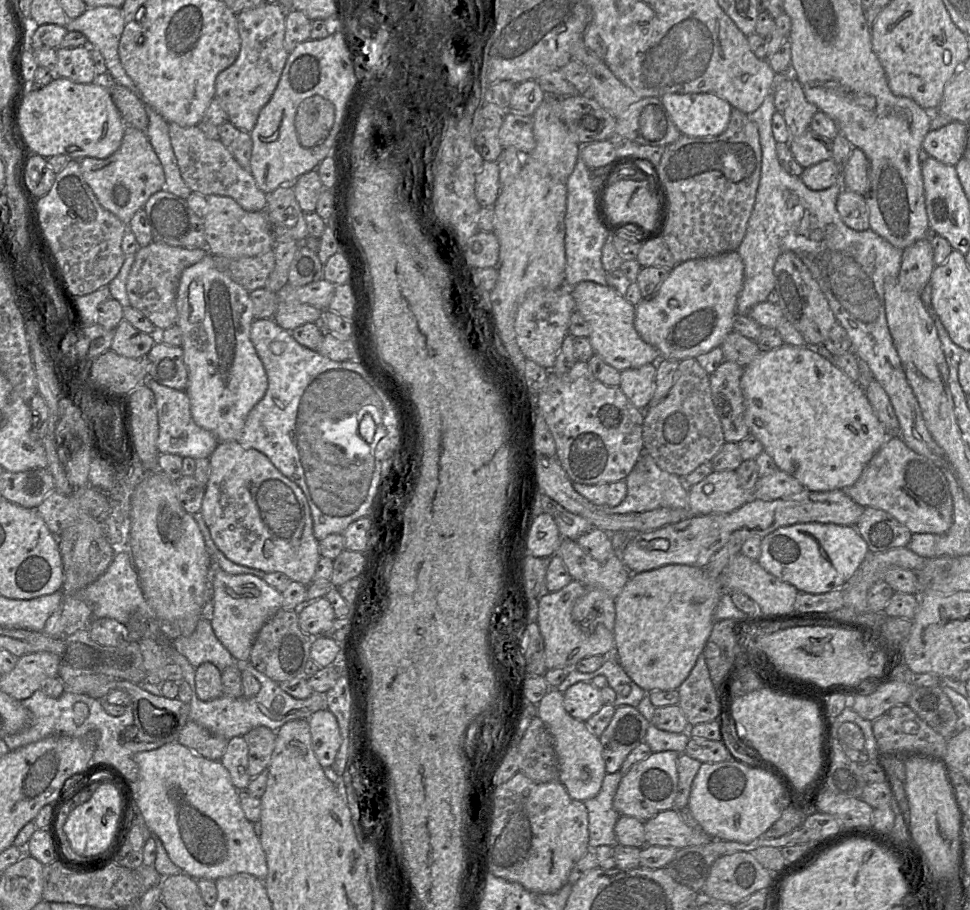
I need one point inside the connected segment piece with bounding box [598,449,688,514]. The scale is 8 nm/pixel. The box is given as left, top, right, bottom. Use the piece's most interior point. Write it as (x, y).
(649, 487)

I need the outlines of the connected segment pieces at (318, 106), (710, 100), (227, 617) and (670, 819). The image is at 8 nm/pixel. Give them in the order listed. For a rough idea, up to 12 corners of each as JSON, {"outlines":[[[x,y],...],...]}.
{"outlines":[[[320,96],[304,100],[295,116],[299,142],[323,144],[335,107]],[[711,93],[665,94],[679,131],[720,135],[733,109]],[[252,574],[212,581],[217,639],[247,661],[282,593]],[[675,809],[645,821],[646,844],[681,849],[712,840]]]}

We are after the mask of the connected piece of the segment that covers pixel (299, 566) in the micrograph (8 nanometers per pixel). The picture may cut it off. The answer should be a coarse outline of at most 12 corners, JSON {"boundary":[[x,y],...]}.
{"boundary":[[220,442],[201,505],[234,563],[304,586],[320,559],[301,488]]}

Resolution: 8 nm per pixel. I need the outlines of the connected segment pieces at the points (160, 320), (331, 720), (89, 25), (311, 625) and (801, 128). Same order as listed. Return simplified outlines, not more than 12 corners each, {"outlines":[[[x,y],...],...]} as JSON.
{"outlines":[[[152,241],[126,281],[130,306],[158,331],[177,323],[182,272],[207,249]],[[328,709],[308,718],[313,751],[324,769],[341,745],[336,717]],[[87,8],[69,20],[87,46],[102,54],[111,83],[141,93],[125,72],[118,46],[125,27],[122,9]],[[325,596],[297,613],[307,635],[324,633],[336,619]],[[790,77],[789,100],[782,114],[791,137],[809,128],[818,108]]]}

